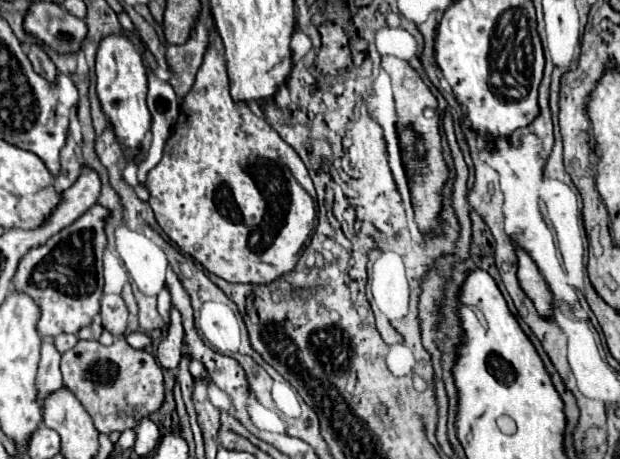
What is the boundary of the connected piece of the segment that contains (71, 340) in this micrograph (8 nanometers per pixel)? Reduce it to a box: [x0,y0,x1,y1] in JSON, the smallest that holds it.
[53,334,77,354]

